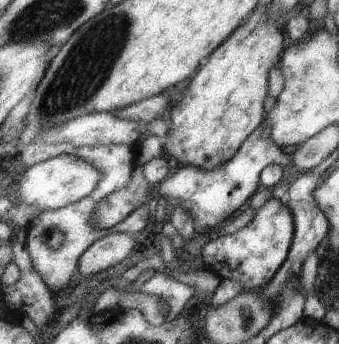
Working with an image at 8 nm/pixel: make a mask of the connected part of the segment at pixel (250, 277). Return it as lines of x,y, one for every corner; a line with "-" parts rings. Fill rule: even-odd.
272,198
263,207
256,210
253,220
245,228
233,234
225,234
223,237
219,237
218,240
209,241
202,250
204,266
217,273
222,279
239,281
243,283
245,290
255,290
257,292
271,281
285,262
285,259
287,259
294,234
295,221
293,213
289,210
285,199

